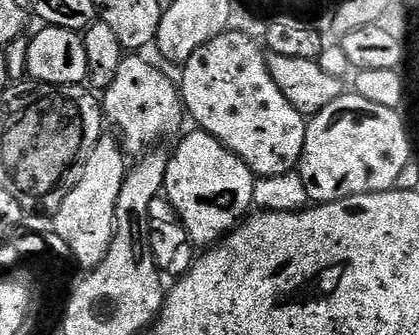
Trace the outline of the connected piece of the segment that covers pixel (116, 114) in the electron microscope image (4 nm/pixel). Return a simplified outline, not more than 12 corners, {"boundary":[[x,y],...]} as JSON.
{"boundary":[[124,57],[101,94],[127,156],[185,122],[178,85]]}

